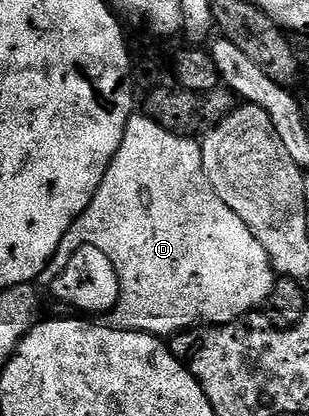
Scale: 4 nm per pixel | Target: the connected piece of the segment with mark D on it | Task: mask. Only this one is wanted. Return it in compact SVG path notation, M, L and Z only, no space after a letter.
M135 113L130 116L128 125L124 129L124 141L120 141L120 149L116 149L116 157L112 157L112 165L108 165L108 173L104 173L104 181L100 181L100 189L96 189L96 197L92 197L88 209L84 209L84 213L80 213L78 220L71 225L68 233L60 241L52 261L48 261L48 265L42 271L42 279L52 285L58 280L60 273L64 273L68 261L72 261L74 254L82 247L100 249L100 253L104 253L104 257L108 257L108 261L112 261L118 274L120 297L112 312L113 326L120 327L123 331L143 331L159 337L173 337L180 331L189 331L203 325L239 322L243 317L249 316L246 315L249 311L254 311L257 307L259 310L265 304L271 289L274 288L276 278L275 269L270 264L270 255L264 249L264 245L260 245L260 241L256 241L252 229L248 229L248 225L244 225L244 221L240 221L240 217L236 217L236 213L232 213L232 209L228 209L228 205L224 205L224 201L220 201L216 189L212 189L212 185L204 173L201 142L197 138L177 135L164 129L155 119L151 119L145 113Z

